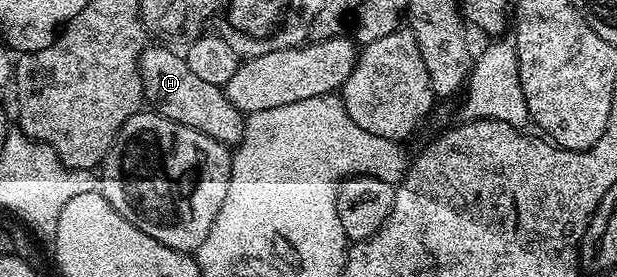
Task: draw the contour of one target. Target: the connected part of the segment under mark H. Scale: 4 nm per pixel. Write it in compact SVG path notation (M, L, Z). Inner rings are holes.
M147 46L141 55L141 81L145 91L145 104L152 111L166 116L171 122L179 122L183 126L191 126L191 130L199 130L211 138L215 138L220 144L236 146L240 144L245 129L245 116L227 98L224 87L219 84L207 82L204 78L198 78L187 66L184 55L180 51L172 52L169 48L153 48Z

